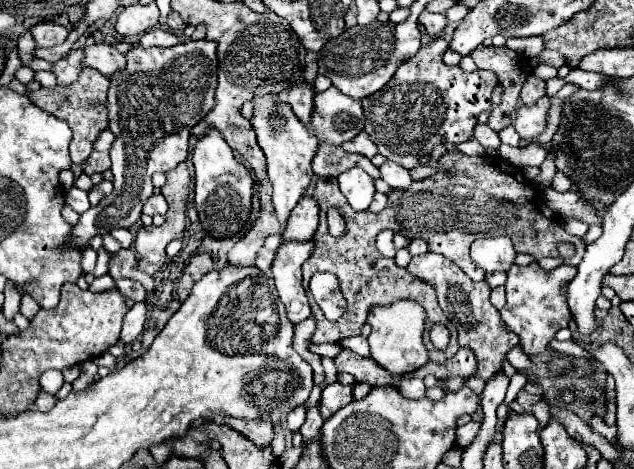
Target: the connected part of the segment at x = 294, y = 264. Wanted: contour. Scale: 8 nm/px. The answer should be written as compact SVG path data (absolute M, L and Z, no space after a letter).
M286 242L278 248L272 262L272 276L282 304L286 306L288 320L300 324L310 316L306 292L302 288L302 264L310 256L314 242Z

